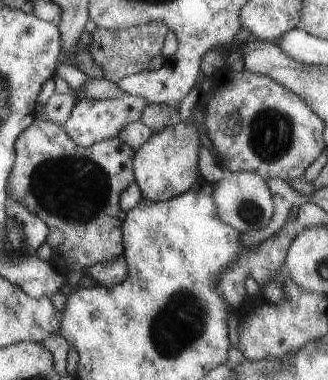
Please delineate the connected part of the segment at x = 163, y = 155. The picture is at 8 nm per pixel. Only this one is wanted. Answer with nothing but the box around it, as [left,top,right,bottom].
[131,119,198,202]

